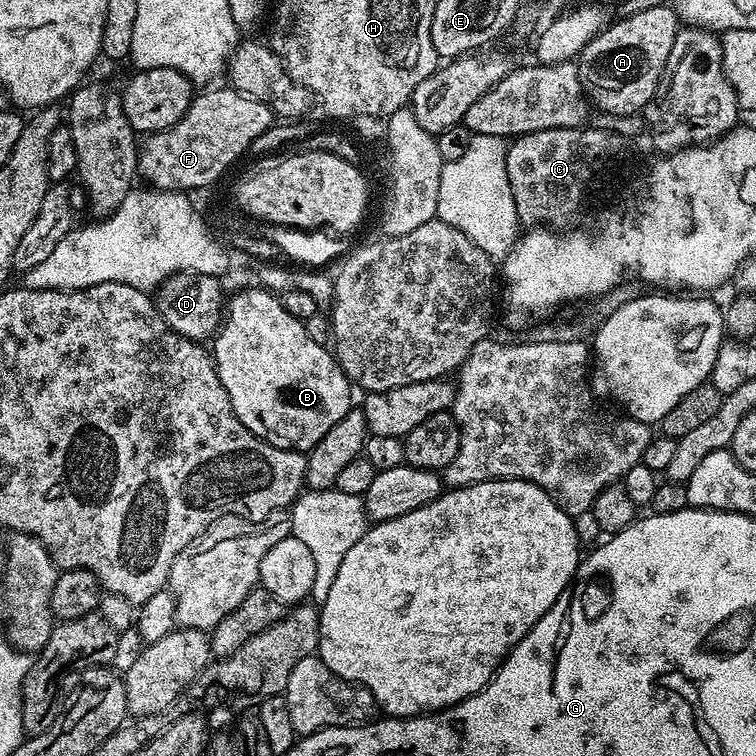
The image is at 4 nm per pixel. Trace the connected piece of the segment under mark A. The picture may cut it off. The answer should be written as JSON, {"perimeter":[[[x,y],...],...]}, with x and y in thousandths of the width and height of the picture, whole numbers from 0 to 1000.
{"perimeter":[[[882,4],[864,8],[860,13],[849,13],[837,21],[827,21],[806,30],[783,54],[767,67],[765,89],[767,106],[772,111],[772,124],[784,139],[794,142],[795,149],[807,153],[840,153],[851,149],[858,135],[866,130],[870,108],[878,97],[881,77],[886,77],[886,61],[892,61],[892,50],[902,32],[894,12]]]}

